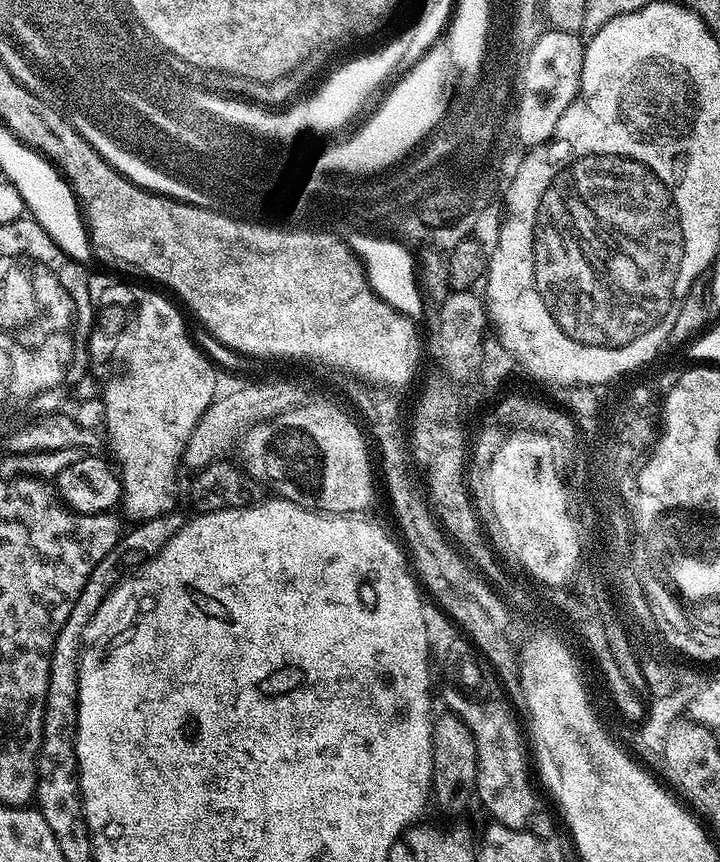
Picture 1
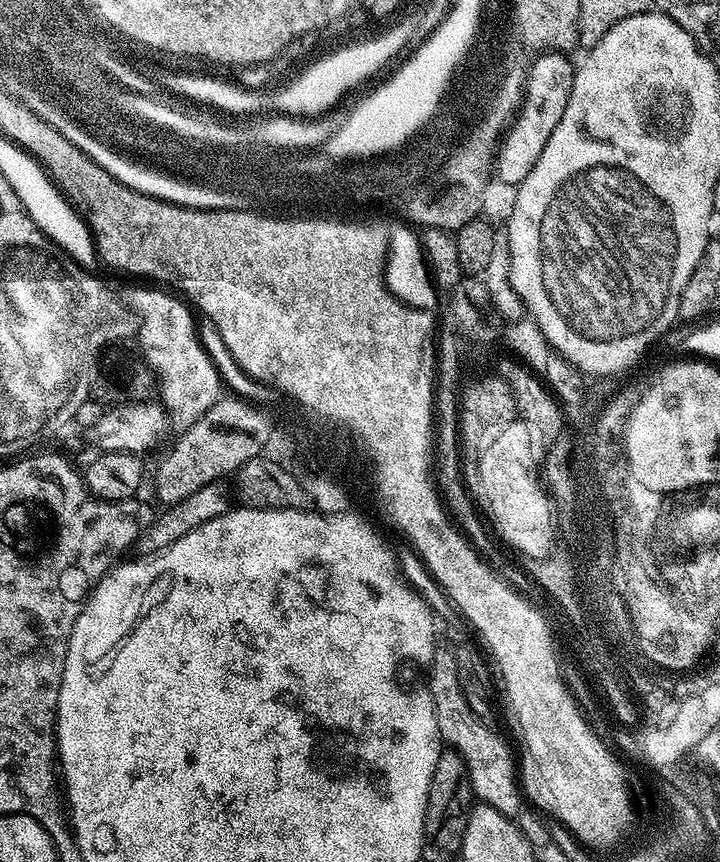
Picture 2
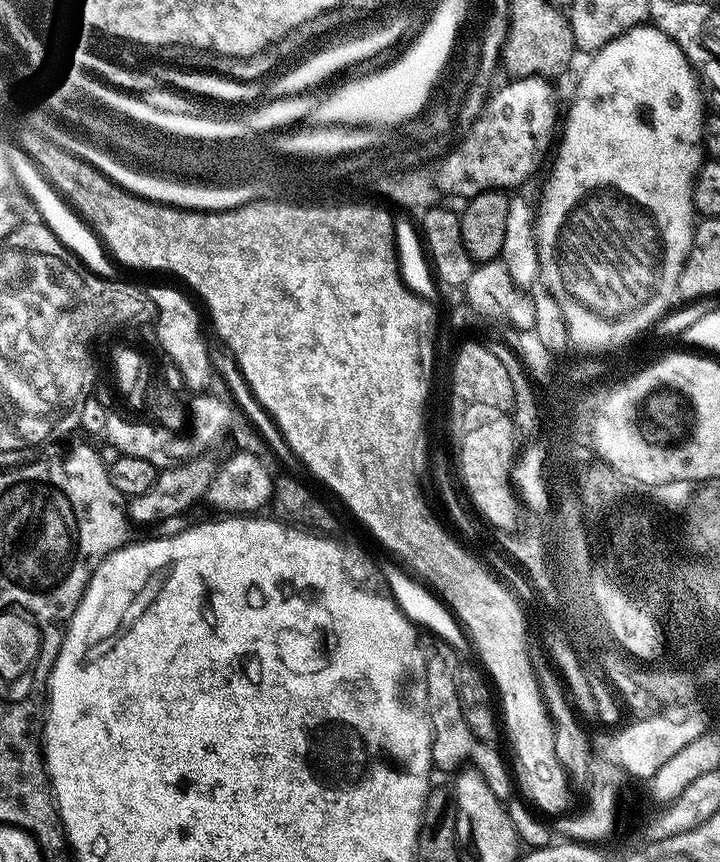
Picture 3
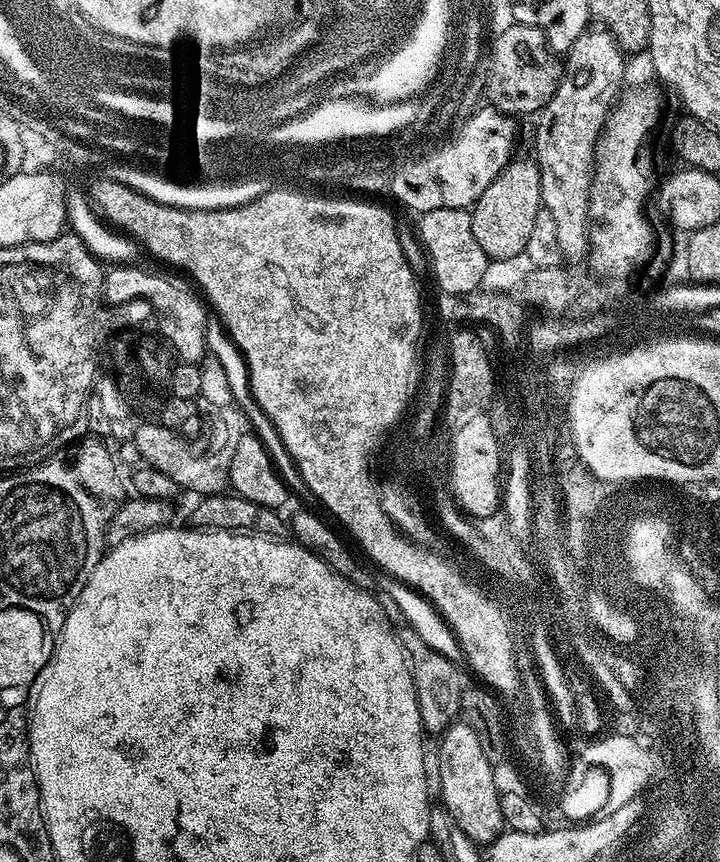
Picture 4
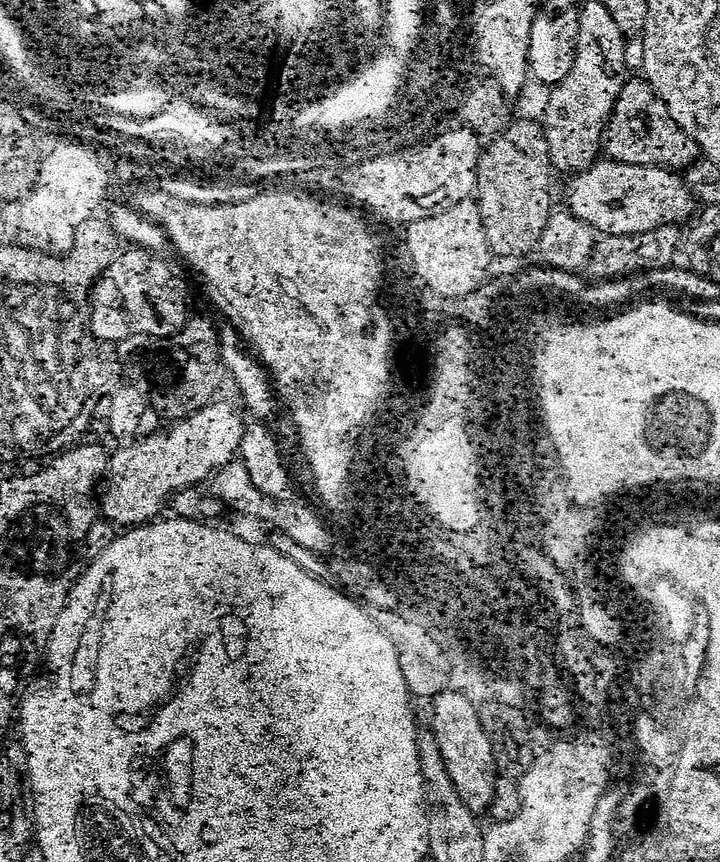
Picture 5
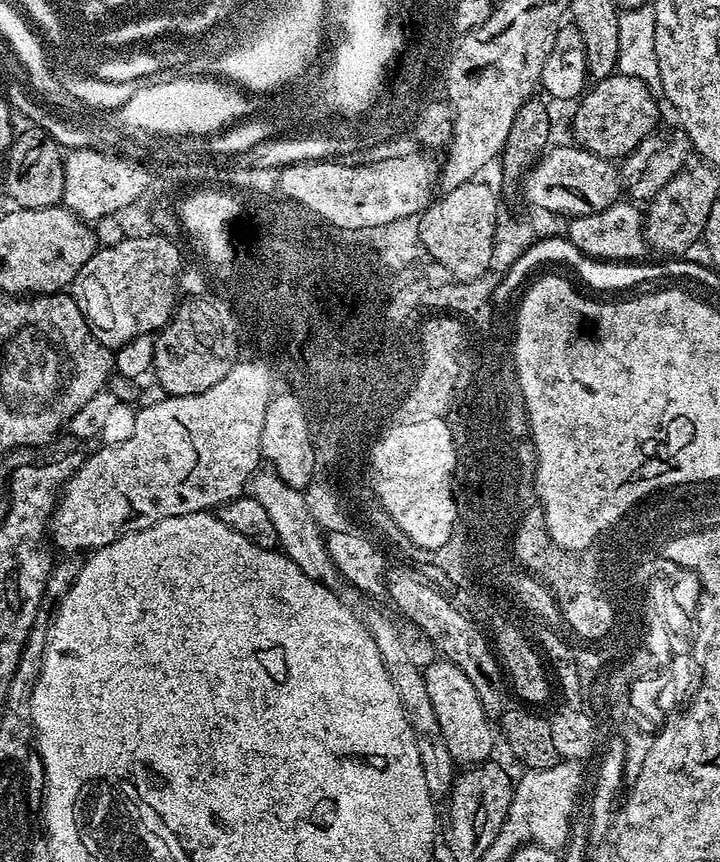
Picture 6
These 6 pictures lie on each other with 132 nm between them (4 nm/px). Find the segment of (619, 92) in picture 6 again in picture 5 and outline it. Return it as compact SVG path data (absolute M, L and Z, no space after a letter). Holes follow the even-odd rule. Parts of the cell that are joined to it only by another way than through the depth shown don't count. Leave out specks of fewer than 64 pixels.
M625 79L622 90L604 125L602 148L611 159L623 164L647 164L673 170L687 169L701 155L695 138L670 114L661 96L656 95L647 79Z

